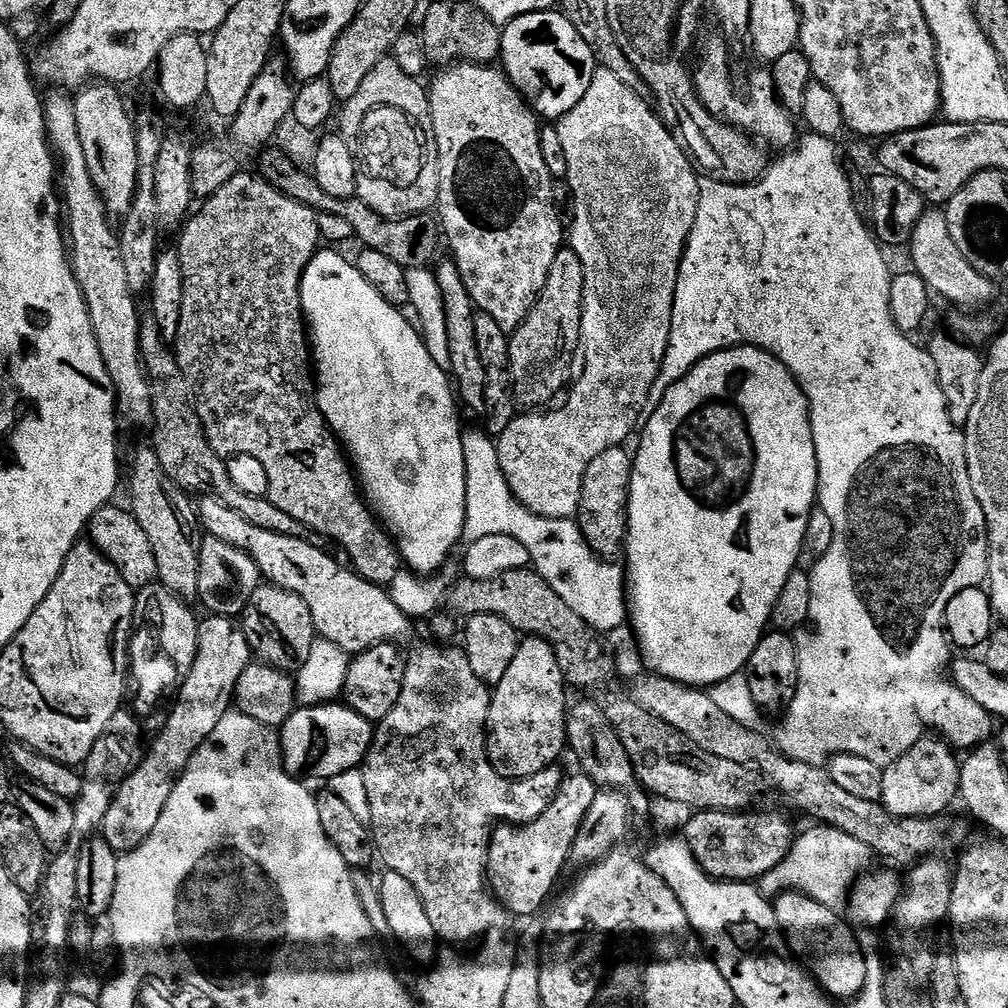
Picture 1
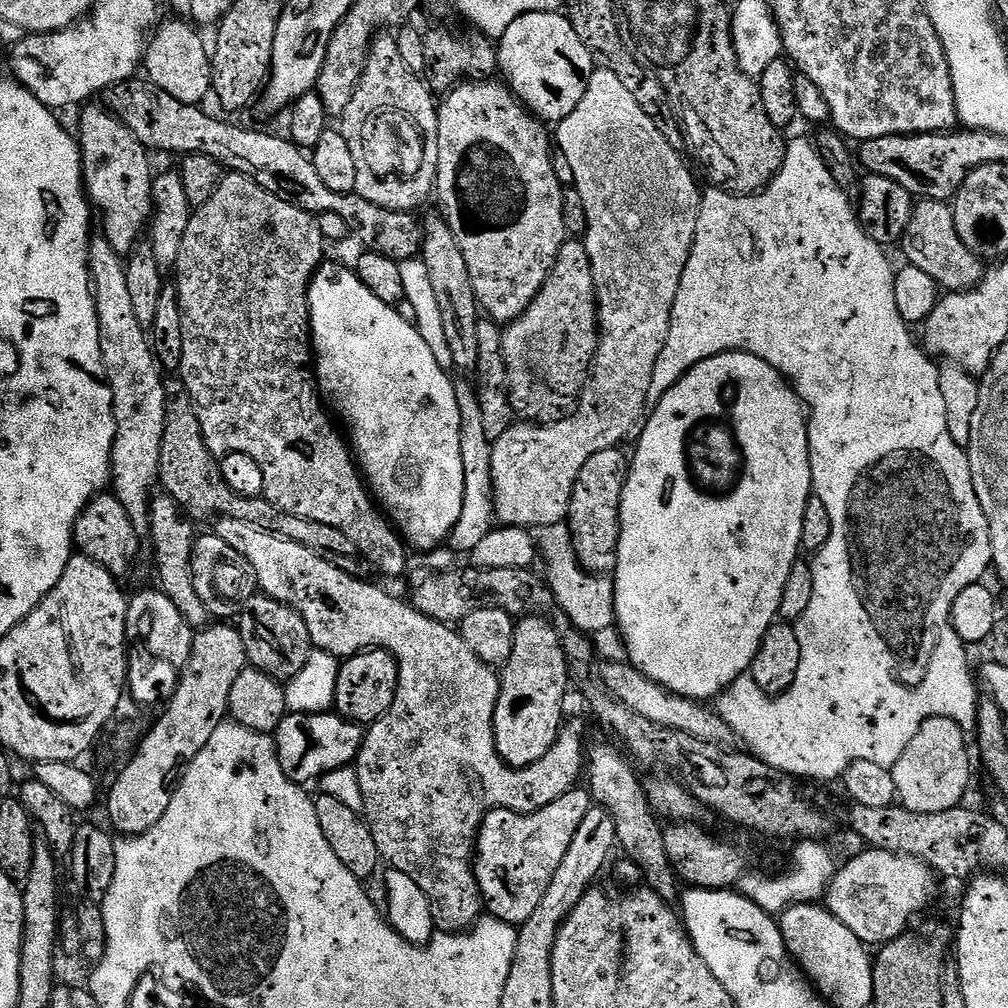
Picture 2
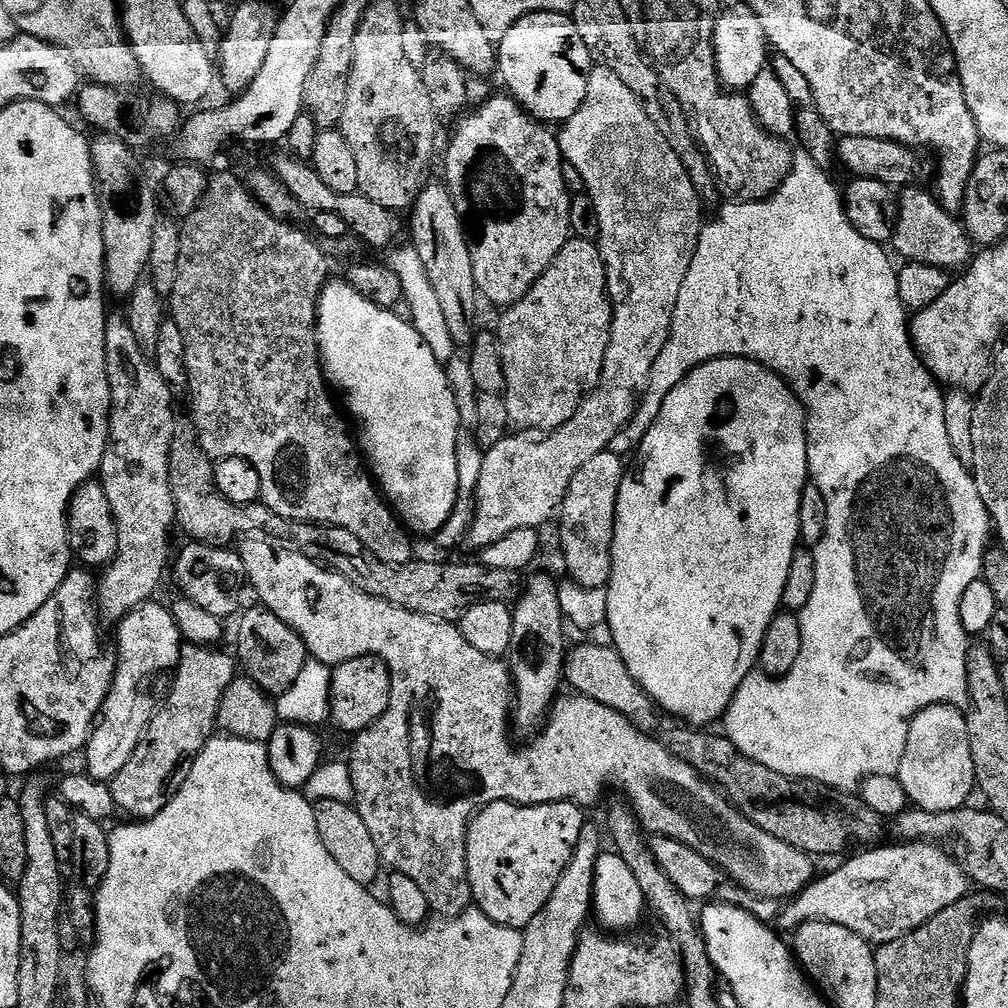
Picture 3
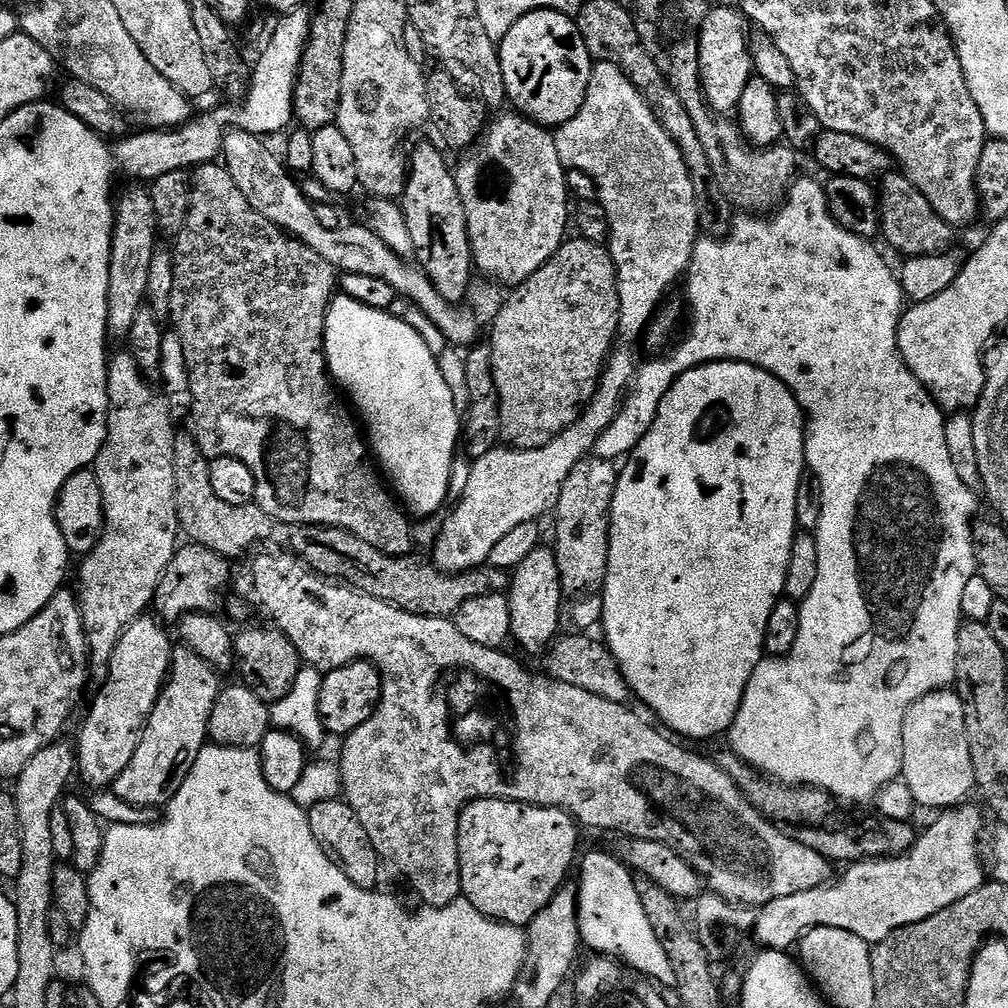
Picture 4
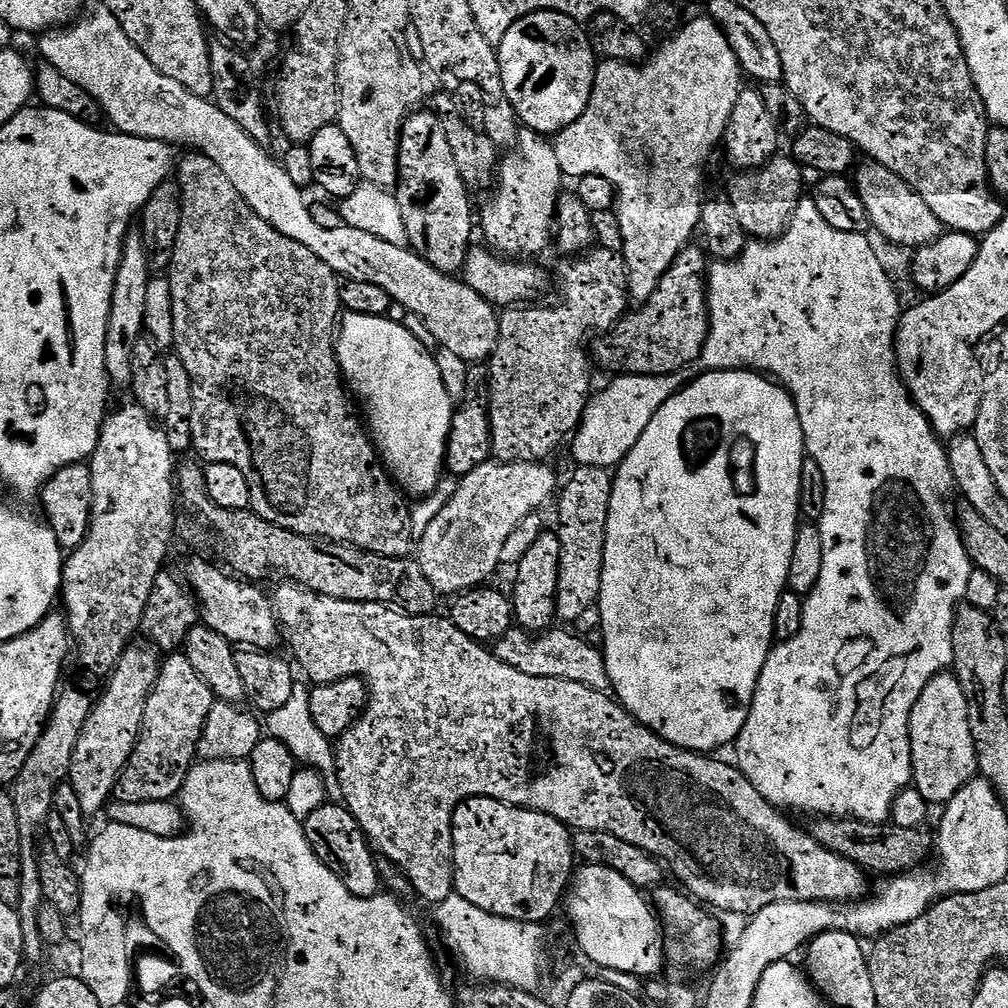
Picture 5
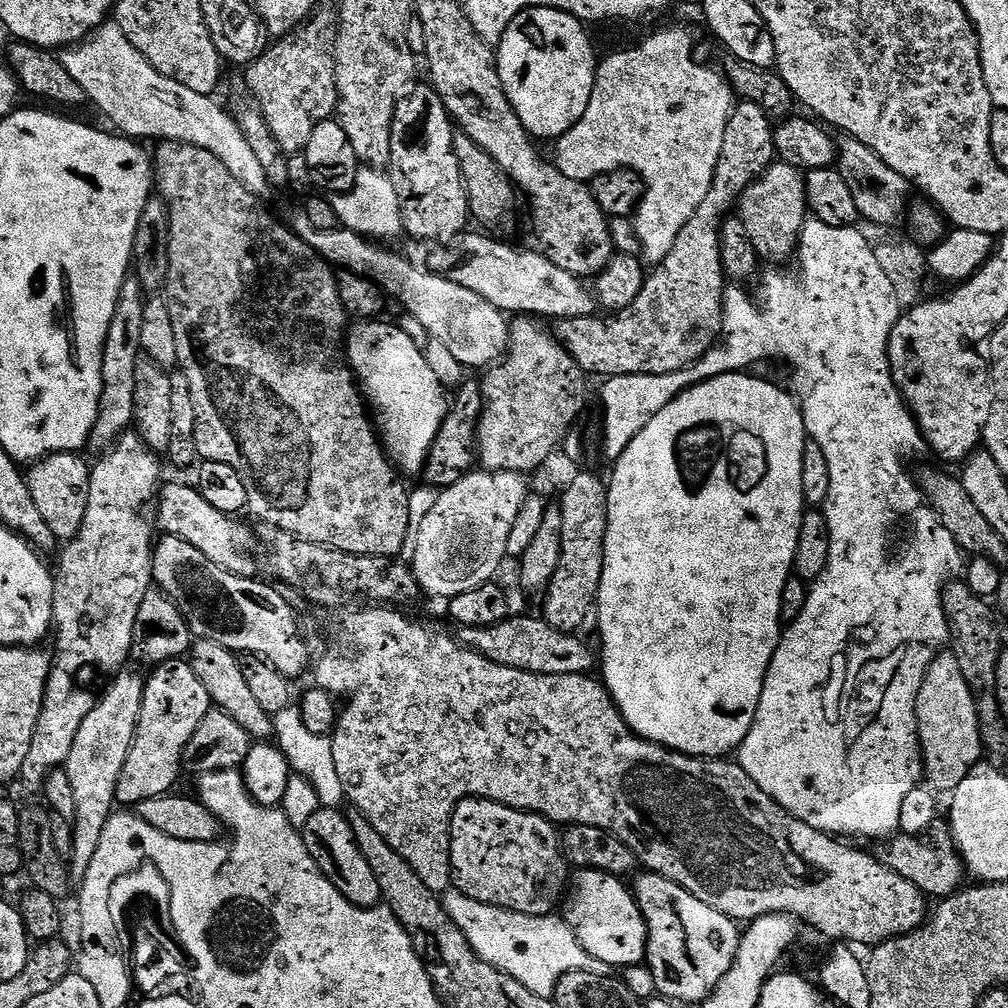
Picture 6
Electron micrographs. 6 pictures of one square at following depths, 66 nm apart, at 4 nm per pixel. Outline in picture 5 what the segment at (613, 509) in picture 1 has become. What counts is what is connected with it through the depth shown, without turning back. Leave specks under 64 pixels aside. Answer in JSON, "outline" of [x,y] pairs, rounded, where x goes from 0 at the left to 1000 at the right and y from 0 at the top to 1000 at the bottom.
{"outline":[[[579,458],[571,462],[560,484],[560,493],[556,496],[556,524],[554,523],[560,554],[556,562],[552,590],[552,610],[557,616],[570,617],[580,605],[592,602],[597,581],[601,518],[608,475],[608,469],[604,465]]]}

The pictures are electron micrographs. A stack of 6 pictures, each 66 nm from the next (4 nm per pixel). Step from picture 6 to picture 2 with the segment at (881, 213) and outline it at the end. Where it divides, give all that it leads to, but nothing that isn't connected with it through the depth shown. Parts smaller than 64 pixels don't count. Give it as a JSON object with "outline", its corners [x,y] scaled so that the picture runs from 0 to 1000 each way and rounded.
{"outline":[[[913,198],[906,205],[903,224],[899,224],[895,245],[901,261],[923,272],[923,276],[927,276],[927,280],[940,290],[957,290],[968,283],[978,269],[972,255],[958,248],[954,236],[950,236],[946,212],[936,198]]]}

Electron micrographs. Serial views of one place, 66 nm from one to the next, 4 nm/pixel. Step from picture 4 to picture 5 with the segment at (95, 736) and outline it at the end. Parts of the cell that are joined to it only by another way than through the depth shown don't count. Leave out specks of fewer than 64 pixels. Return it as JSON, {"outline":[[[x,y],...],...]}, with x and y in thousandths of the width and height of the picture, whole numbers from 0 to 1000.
{"outline":[[[128,639],[111,670],[106,672],[102,680],[103,688],[92,697],[85,720],[81,720],[77,740],[73,740],[73,756],[67,765],[67,774],[73,780],[77,796],[81,796],[81,804],[88,812],[94,811],[94,806],[102,807],[112,793],[119,769],[127,759],[131,745],[135,742],[135,734],[139,731],[145,696],[157,677],[160,658],[160,648],[150,639]]]}

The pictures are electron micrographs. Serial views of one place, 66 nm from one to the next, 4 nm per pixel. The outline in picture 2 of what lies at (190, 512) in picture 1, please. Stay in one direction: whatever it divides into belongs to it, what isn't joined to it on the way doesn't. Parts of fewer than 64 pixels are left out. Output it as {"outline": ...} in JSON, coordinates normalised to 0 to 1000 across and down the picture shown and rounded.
{"outline":[[[159,490],[152,495],[148,503],[147,522],[149,533],[151,532],[151,548],[155,551],[155,571],[159,574],[159,579],[157,579],[158,586],[163,587],[165,593],[169,593],[169,597],[173,597],[173,601],[177,601],[177,606],[181,608],[181,613],[185,613],[185,617],[190,624],[205,623],[208,618],[208,612],[204,601],[200,597],[200,593],[196,593],[196,585],[192,585],[192,573],[190,572],[190,547],[194,541],[196,531],[195,525],[190,525],[192,523],[191,517],[187,509],[177,502],[177,498],[173,498],[171,492]]]}

